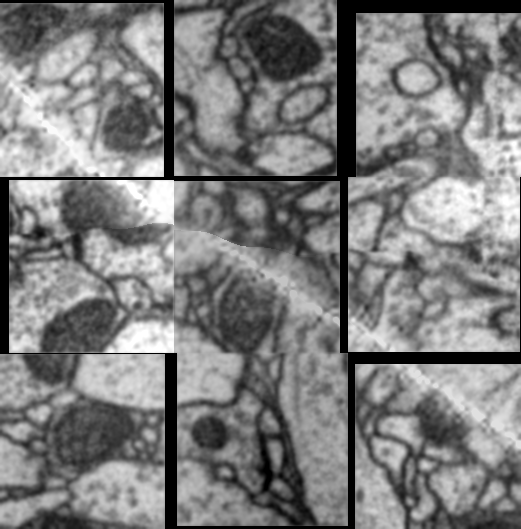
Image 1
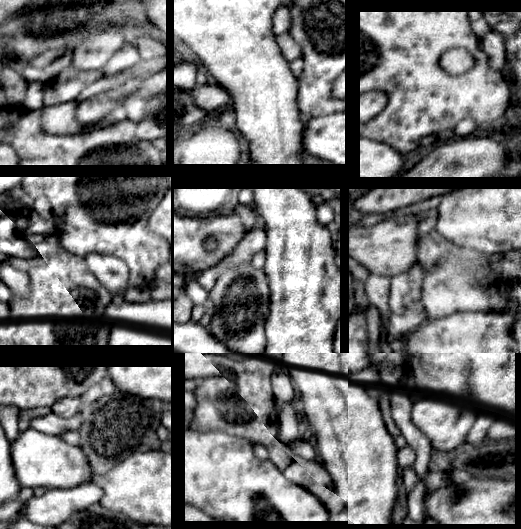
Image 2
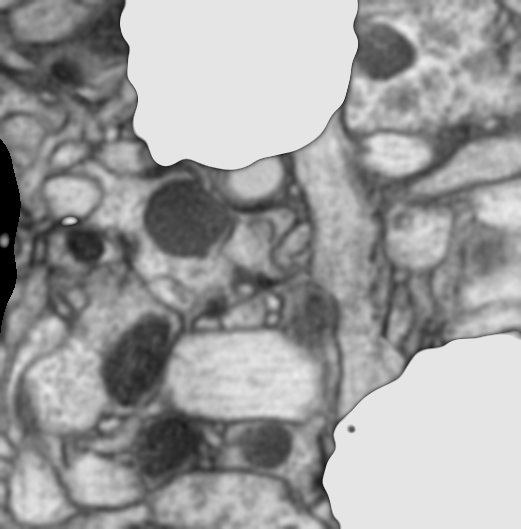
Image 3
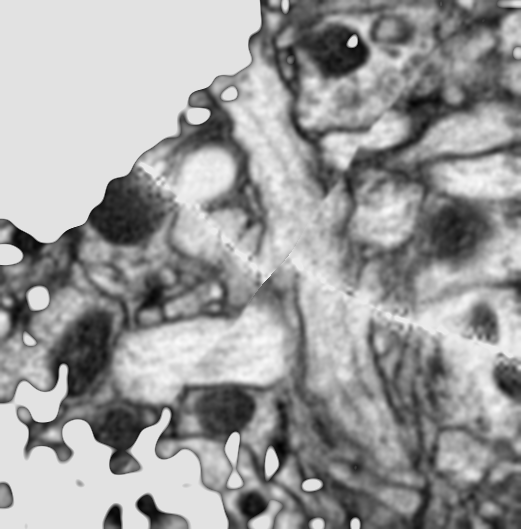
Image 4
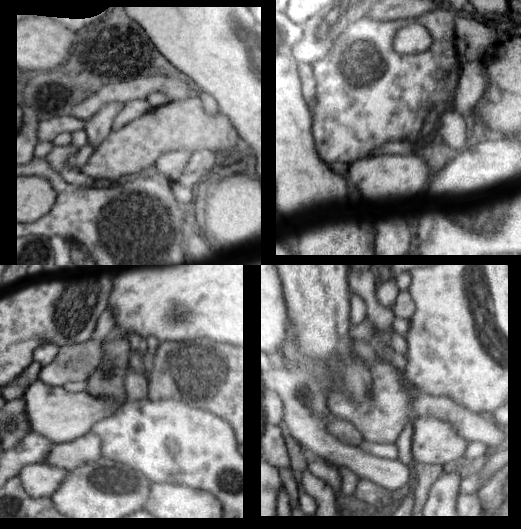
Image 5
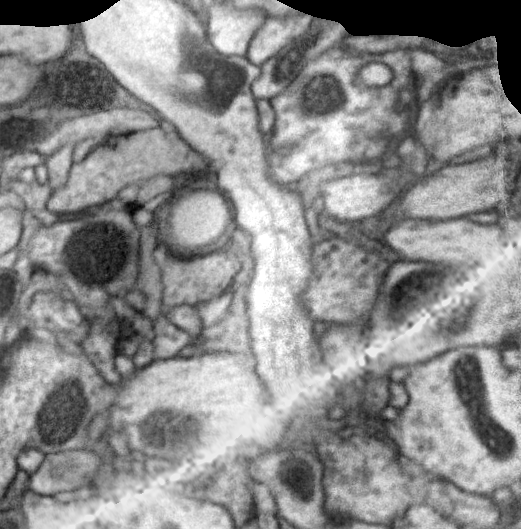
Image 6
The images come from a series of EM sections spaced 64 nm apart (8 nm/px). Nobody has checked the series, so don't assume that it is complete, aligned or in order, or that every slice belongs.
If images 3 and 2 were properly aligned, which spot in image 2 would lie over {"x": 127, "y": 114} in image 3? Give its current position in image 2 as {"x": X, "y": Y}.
{"x": 77, "y": 97}

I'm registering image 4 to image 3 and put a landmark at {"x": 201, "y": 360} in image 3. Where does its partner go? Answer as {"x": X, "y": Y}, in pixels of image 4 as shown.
{"x": 145, "y": 349}

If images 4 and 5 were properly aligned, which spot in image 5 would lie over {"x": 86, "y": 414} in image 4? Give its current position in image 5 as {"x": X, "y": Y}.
{"x": 79, "y": 355}

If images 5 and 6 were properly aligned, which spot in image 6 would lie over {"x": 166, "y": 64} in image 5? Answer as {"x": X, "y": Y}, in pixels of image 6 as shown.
{"x": 126, "y": 97}

